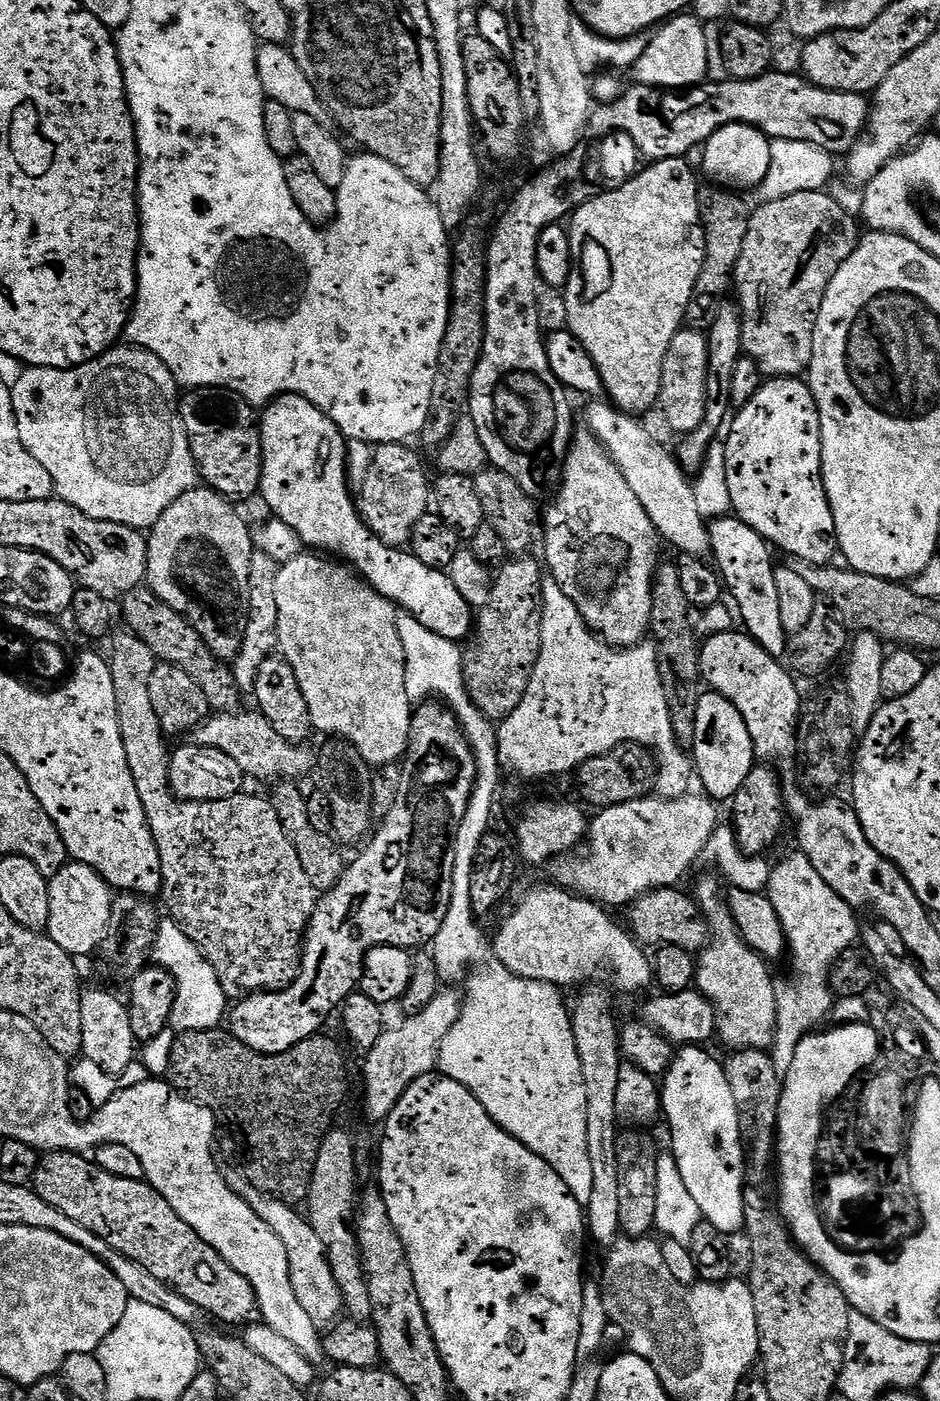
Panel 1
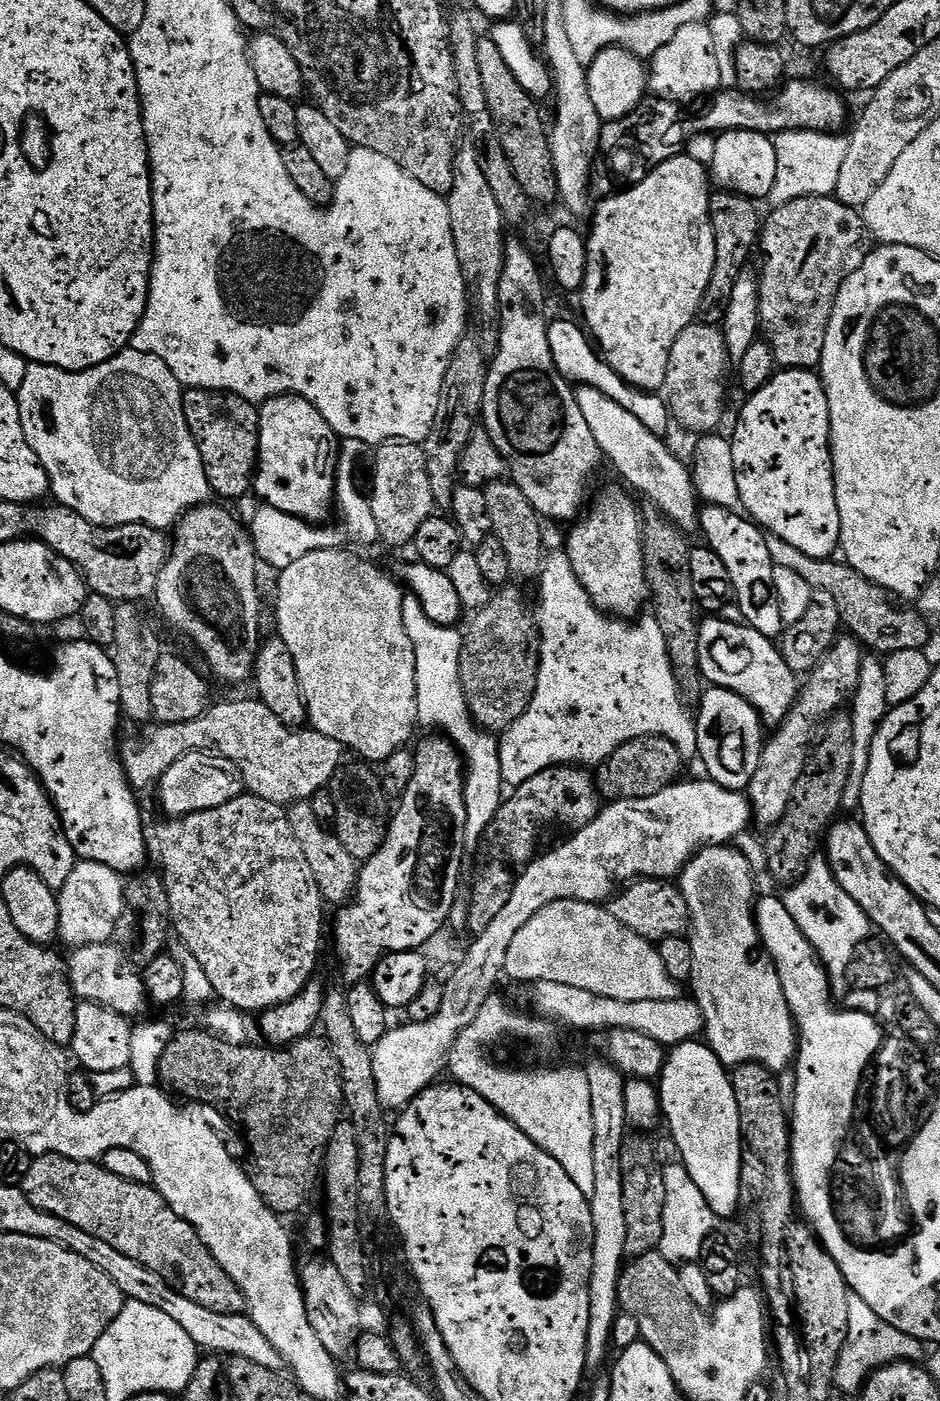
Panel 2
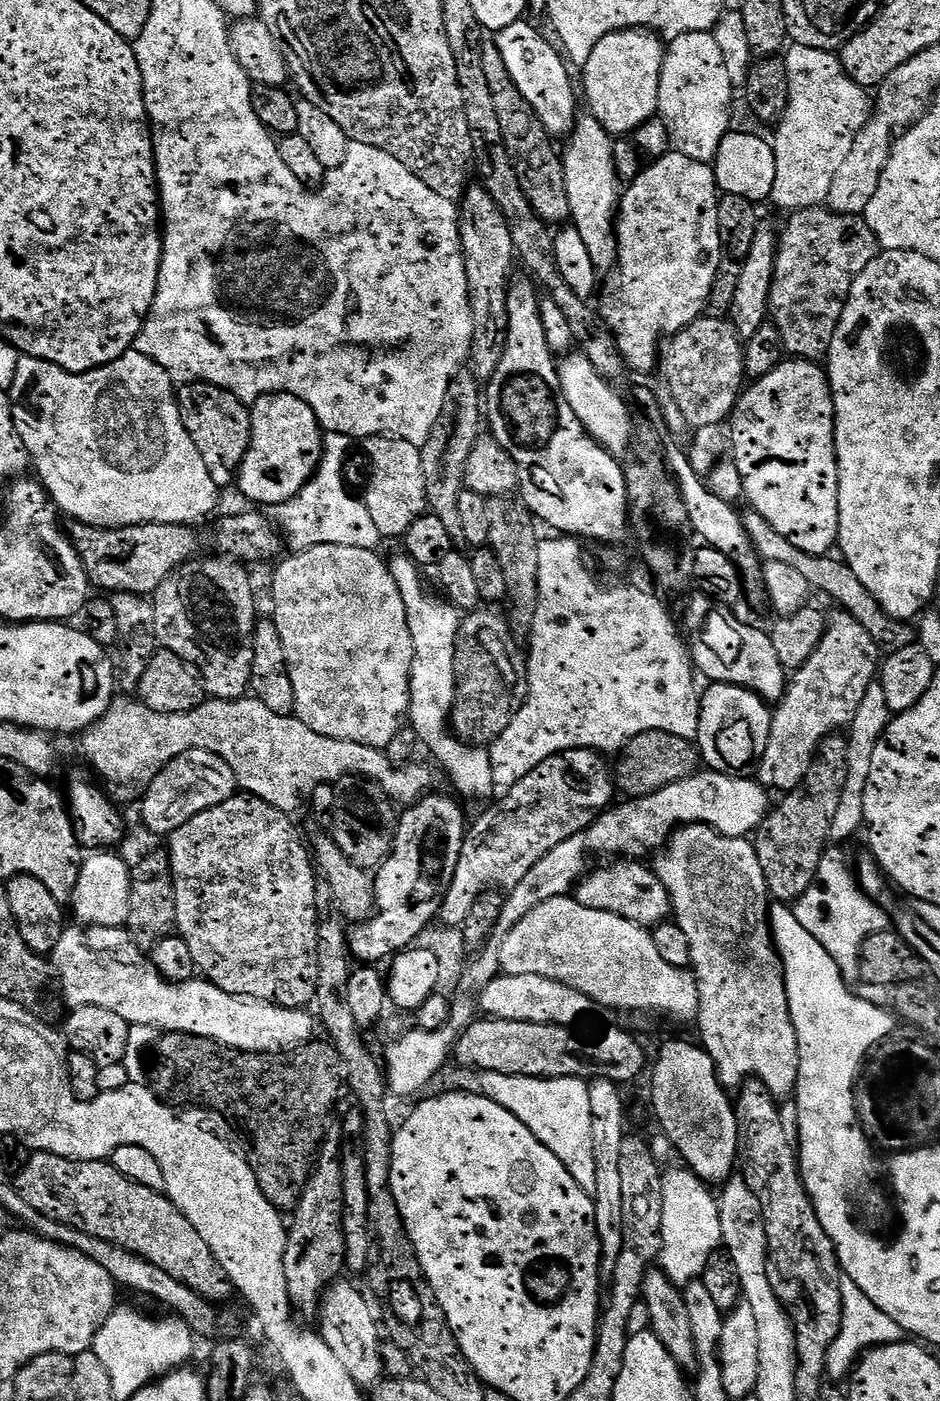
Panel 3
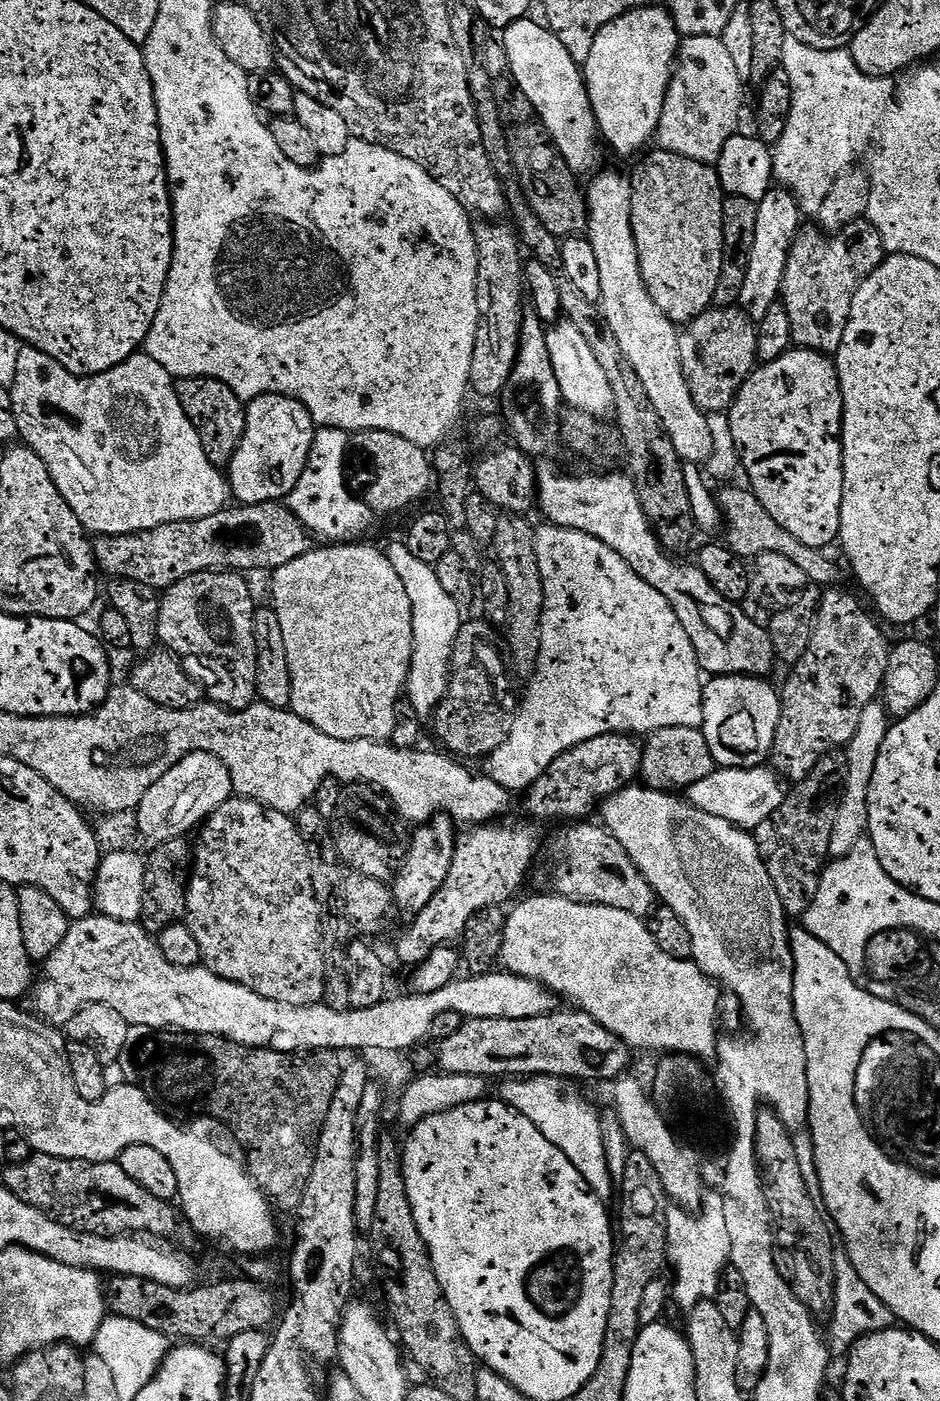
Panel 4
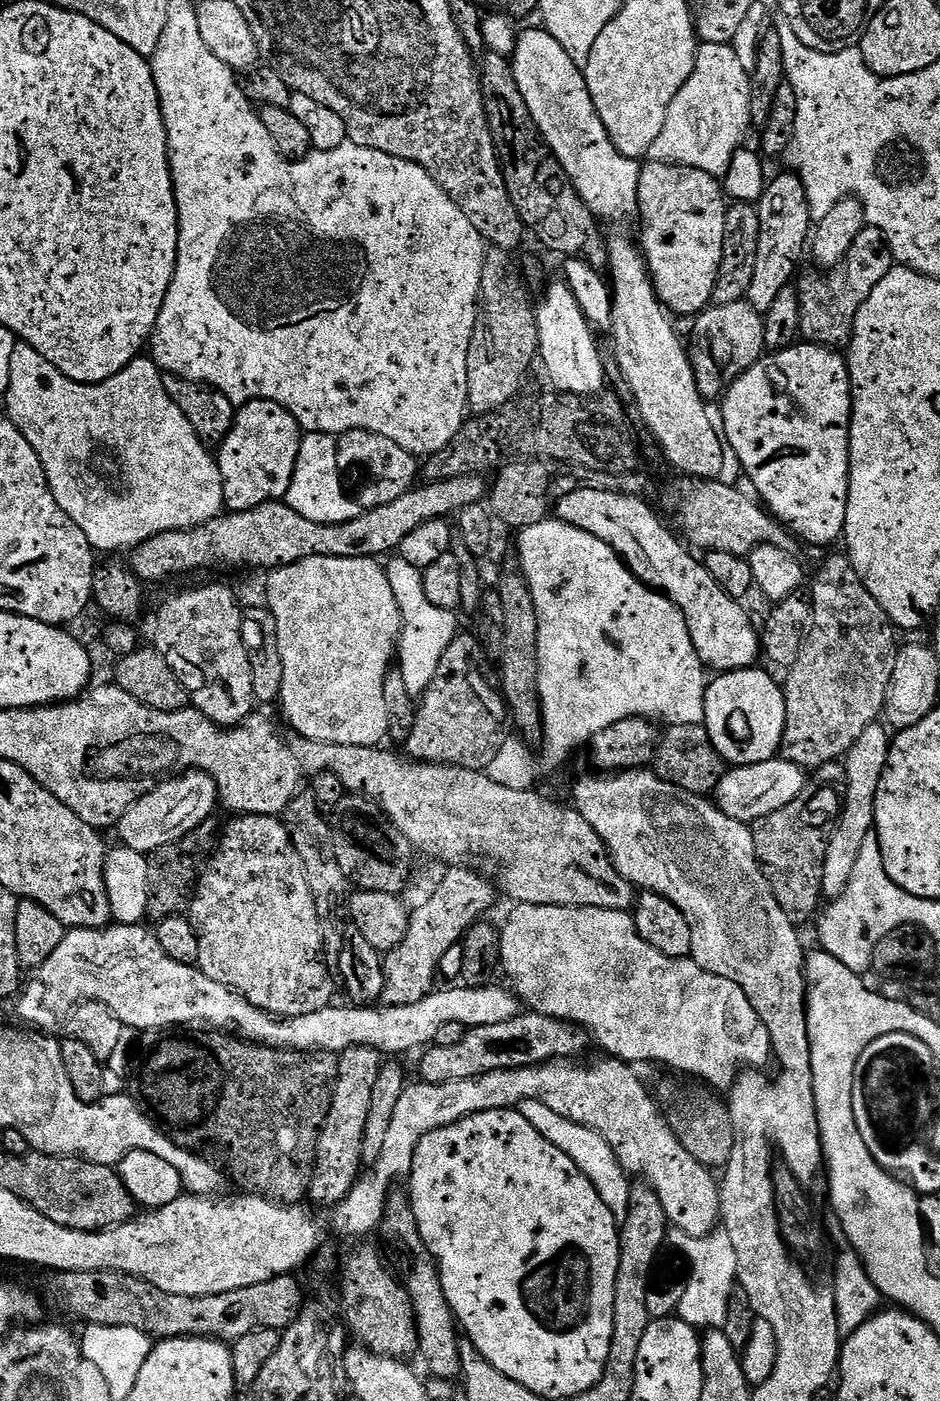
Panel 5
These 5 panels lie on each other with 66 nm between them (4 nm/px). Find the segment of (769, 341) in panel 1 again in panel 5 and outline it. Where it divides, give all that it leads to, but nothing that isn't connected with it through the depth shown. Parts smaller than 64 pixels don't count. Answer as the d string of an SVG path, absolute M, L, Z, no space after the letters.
M866 226L858 234L854 246L848 252L848 256L838 267L825 271L821 274L819 271L811 270L804 277L801 275L798 280L798 293L800 299L800 333L807 343L817 344L823 348L833 350L841 346L847 346L852 340L852 331L854 330L854 318L858 318L858 310L862 310L862 302L870 298L870 290L886 278L886 274L893 268L894 261L892 252L888 249L888 240L882 234L882 230Z

